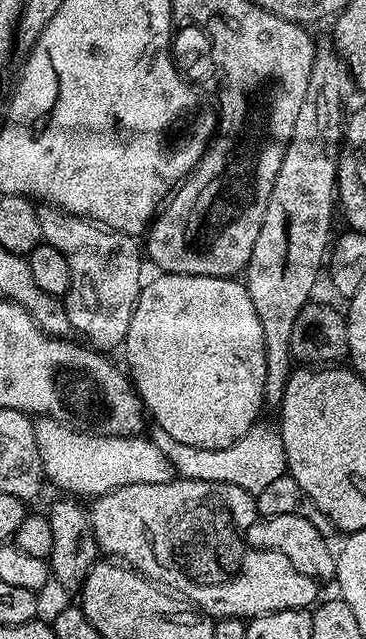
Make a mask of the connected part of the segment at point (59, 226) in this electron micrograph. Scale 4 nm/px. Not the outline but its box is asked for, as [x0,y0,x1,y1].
[37,201,144,353]

